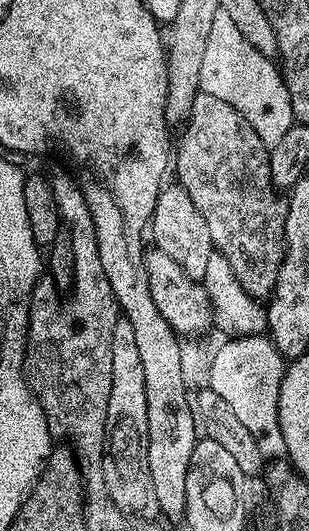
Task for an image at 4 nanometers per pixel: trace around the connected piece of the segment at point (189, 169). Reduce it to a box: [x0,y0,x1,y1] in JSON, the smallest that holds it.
[174,91,288,301]

